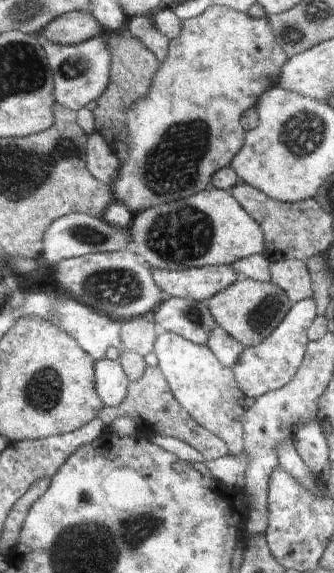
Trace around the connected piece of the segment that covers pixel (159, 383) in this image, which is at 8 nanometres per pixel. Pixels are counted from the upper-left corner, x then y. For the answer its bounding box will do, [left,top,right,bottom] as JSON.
[98,366,229,461]

